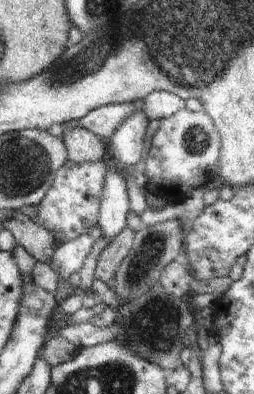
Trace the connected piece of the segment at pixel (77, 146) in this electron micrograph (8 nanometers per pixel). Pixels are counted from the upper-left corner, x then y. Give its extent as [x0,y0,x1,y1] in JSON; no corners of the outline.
[62,128,108,164]

